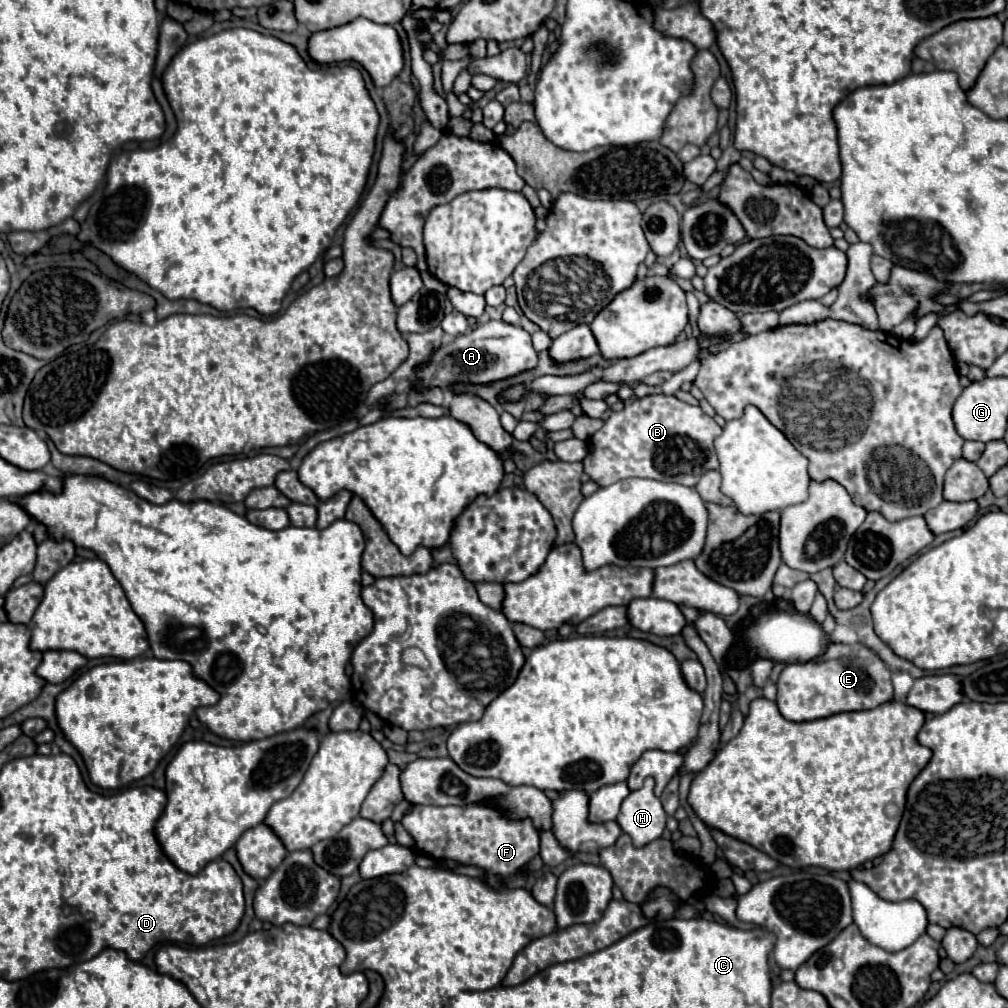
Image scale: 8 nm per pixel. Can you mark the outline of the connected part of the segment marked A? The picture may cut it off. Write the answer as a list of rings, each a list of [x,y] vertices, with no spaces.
[[[488,320],[474,328],[468,334],[456,336],[452,342],[438,346],[434,354],[422,366],[414,368],[416,382],[412,386],[414,392],[430,390],[430,388],[450,388],[458,382],[462,384],[490,384],[496,380],[508,380],[516,374],[528,372],[536,368],[538,354],[532,348],[530,334],[520,326],[510,326],[504,320]]]

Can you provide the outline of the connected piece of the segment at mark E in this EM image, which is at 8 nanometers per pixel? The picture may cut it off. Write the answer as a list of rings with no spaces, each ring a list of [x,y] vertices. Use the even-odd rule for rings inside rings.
[[[830,642],[820,658],[786,664],[778,682],[776,704],[780,714],[792,722],[818,720],[840,712],[870,710],[892,700],[890,668],[864,644]]]

